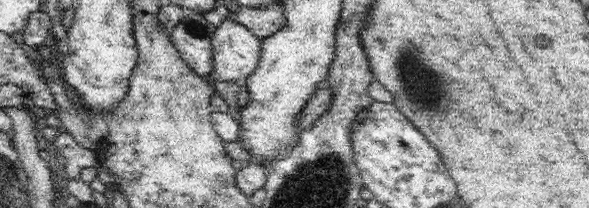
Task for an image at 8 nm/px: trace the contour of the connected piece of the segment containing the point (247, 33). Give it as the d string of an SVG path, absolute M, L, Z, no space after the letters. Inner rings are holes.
M231 17L221 18L221 24L215 28L213 34L213 72L209 78L235 82L244 89L246 78L254 72L261 57L261 39L243 24L232 20Z

